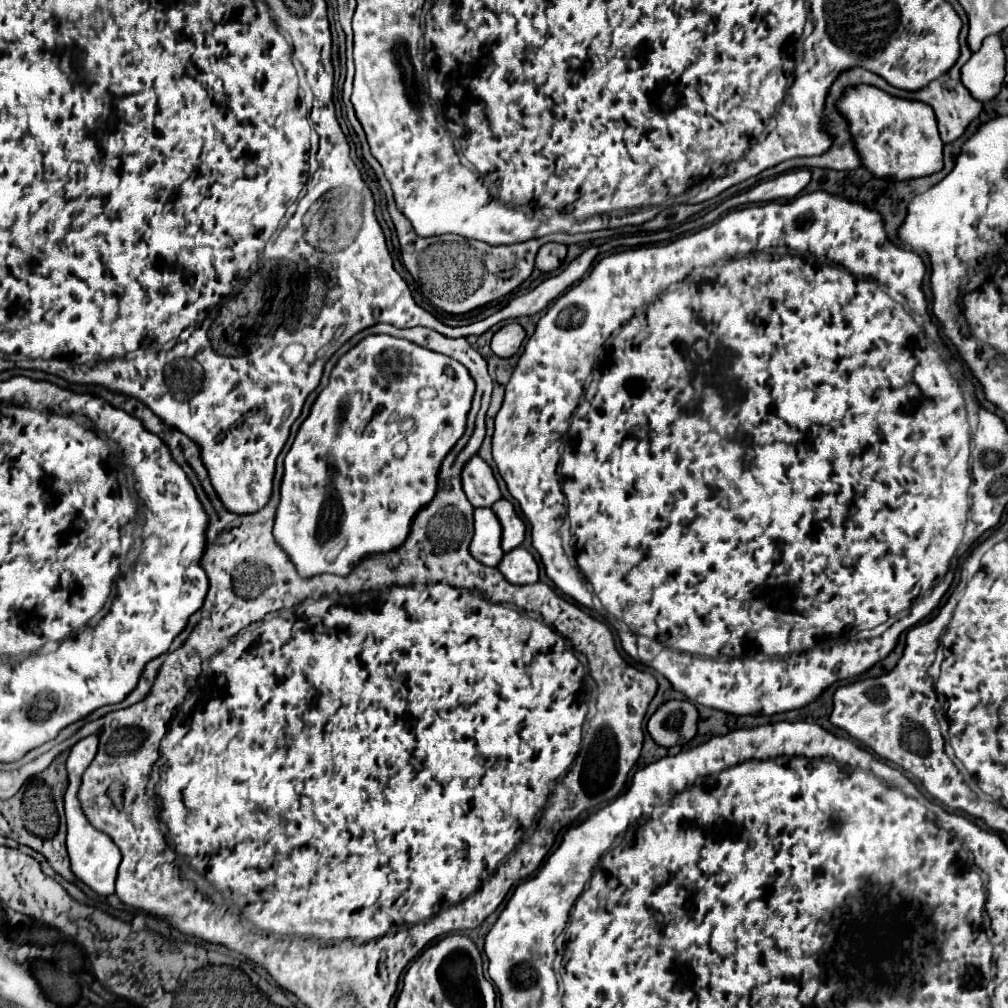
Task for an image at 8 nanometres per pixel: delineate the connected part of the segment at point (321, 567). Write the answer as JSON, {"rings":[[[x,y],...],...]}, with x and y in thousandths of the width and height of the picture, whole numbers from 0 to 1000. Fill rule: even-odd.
{"rings":[[[364,333],[336,355],[326,381],[311,399],[283,452],[279,496],[273,508],[273,538],[287,552],[299,573],[316,569],[346,571],[364,552],[394,546],[404,536],[410,514],[434,490],[438,460],[461,429],[469,391],[471,377],[459,361],[406,337]],[[392,413],[408,417],[404,431],[406,448],[400,454],[390,452],[392,435],[388,435],[384,423]]]}

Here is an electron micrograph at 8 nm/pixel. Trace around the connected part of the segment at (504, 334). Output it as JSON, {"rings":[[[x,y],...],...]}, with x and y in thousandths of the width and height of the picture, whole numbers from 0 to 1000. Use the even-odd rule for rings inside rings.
{"rings":[[[507,319],[489,331],[487,347],[497,355],[507,355],[509,351],[513,351],[519,337],[521,337],[521,327],[517,325],[517,321]]]}

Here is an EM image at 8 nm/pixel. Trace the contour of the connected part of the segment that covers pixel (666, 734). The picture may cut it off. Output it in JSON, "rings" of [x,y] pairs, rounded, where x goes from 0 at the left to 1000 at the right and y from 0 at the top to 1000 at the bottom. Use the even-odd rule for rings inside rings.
{"rings":[[[664,694],[642,714],[642,726],[660,742],[680,738],[691,728],[691,702],[682,694]]]}

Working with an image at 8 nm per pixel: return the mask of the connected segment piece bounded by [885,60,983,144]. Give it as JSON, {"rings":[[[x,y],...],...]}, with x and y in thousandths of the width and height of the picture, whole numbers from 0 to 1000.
{"rings":[[[949,60],[947,65],[938,73],[934,75],[932,79],[928,79],[926,83],[922,83],[922,87],[916,87],[912,91],[894,91],[886,85],[880,85],[878,91],[884,93],[884,95],[890,95],[890,97],[898,97],[898,99],[912,99],[912,101],[918,101],[922,103],[926,109],[928,109],[928,115],[930,118],[931,129],[933,131],[933,136],[938,143],[949,139],[951,135],[955,135],[955,131],[959,129],[959,125],[971,117],[971,113],[975,111],[975,105],[965,99],[965,95],[961,93],[961,89],[953,83],[953,77],[951,77],[951,69],[953,65],[957,63],[959,60]]]}

